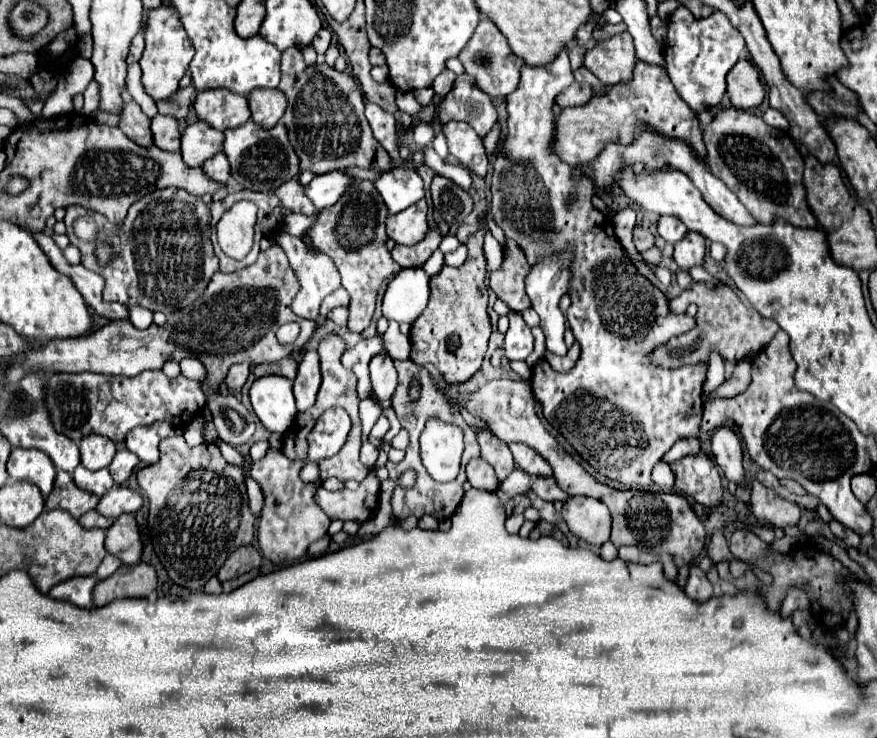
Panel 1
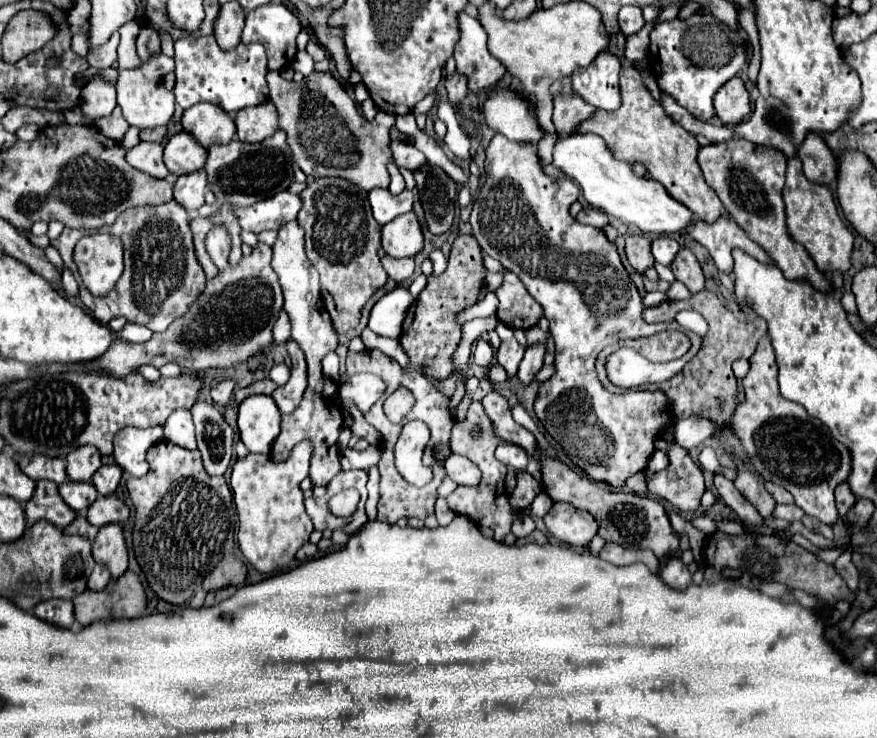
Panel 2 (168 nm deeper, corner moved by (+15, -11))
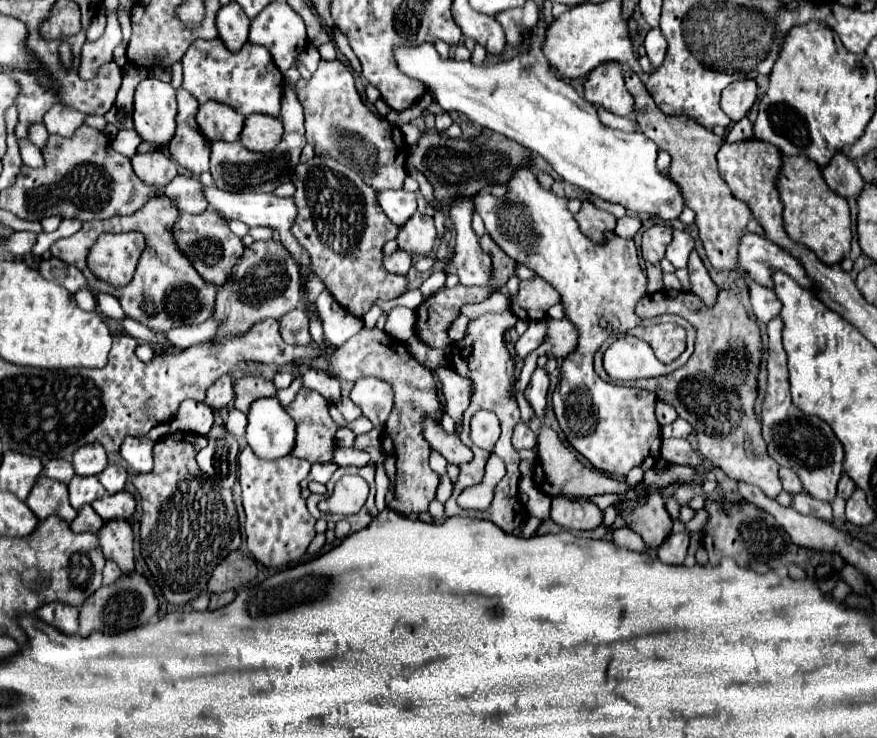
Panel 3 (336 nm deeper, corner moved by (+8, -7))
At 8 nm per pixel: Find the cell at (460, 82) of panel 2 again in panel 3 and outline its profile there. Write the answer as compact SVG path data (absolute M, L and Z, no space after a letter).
M464 39L464 45L466 45L466 47L470 49L470 53L472 53L470 63L472 63L472 65L482 65L484 59L486 59L486 51L484 51L484 47L480 47L478 43L472 43L472 39Z

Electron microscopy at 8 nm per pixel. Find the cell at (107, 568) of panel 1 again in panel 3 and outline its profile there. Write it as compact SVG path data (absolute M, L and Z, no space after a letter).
M106 561L106 567L104 567L104 585L112 585L120 575L122 575L120 567L114 561Z

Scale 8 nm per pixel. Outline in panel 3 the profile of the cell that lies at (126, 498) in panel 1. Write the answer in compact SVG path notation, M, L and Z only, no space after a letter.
M120 491L114 495L104 495L92 503L94 511L104 519L128 519L134 513L136 501L128 491Z

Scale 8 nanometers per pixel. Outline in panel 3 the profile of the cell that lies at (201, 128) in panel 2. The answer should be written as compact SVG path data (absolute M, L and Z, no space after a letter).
M216 101L200 105L196 121L200 125L200 131L208 137L208 141L214 141L214 137L226 137L226 141L236 141L244 127L244 117L240 113Z

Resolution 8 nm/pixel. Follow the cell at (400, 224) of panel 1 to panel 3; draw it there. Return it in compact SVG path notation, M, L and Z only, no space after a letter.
M414 213L398 231L398 247L408 253L418 253L418 255L428 255L432 251L436 239L436 227L434 219L424 213Z

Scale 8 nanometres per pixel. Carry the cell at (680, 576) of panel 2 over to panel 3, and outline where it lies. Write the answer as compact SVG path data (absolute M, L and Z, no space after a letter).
M676 533L670 535L658 549L658 559L666 565L684 565L688 551L688 535L686 533Z

